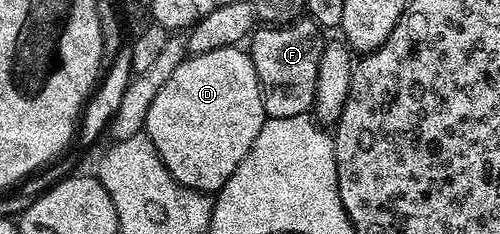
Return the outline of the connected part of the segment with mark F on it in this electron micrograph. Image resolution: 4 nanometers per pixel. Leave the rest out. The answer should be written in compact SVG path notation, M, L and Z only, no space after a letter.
M309 18L292 20L289 24L255 27L248 40L248 51L252 66L256 66L256 78L260 82L264 110L269 119L305 116L313 109L316 74L320 70L320 54L324 47L324 39L322 40L321 35L323 36L323 33L318 25Z

